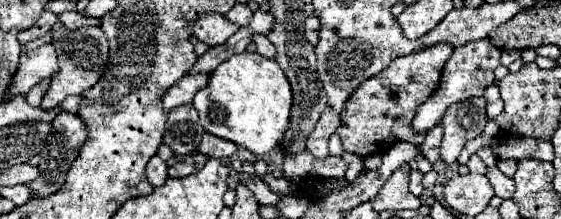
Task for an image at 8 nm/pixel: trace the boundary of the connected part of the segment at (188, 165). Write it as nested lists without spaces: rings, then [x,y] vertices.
[[[189,154],[189,156],[181,158],[177,164],[169,166],[167,174],[171,178],[183,178],[183,176],[189,176],[189,174],[201,170],[205,166],[205,162],[207,162],[207,156],[203,156],[203,154]]]

